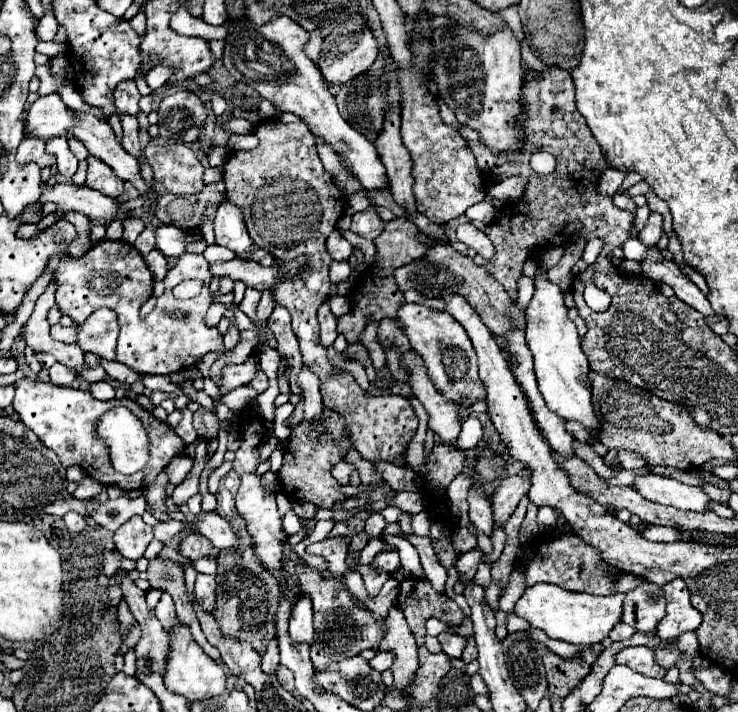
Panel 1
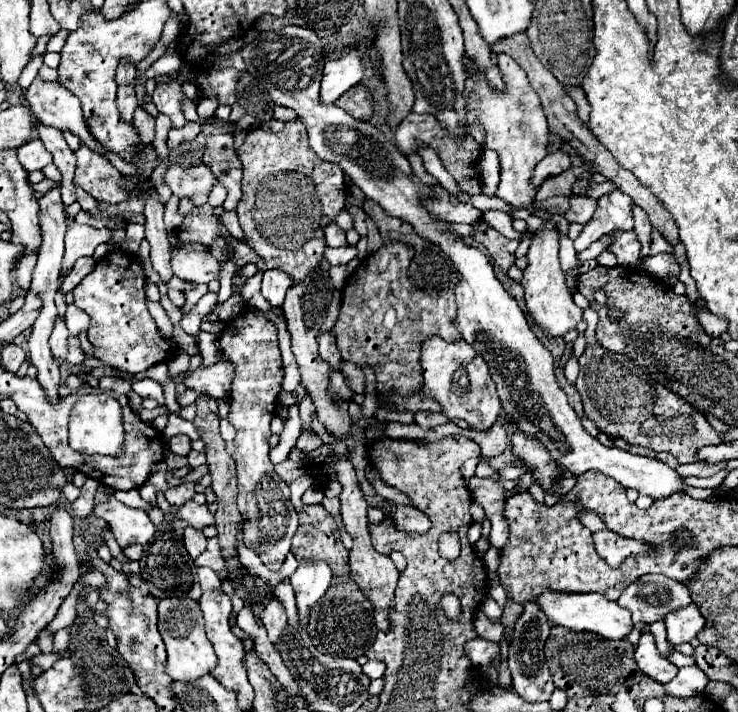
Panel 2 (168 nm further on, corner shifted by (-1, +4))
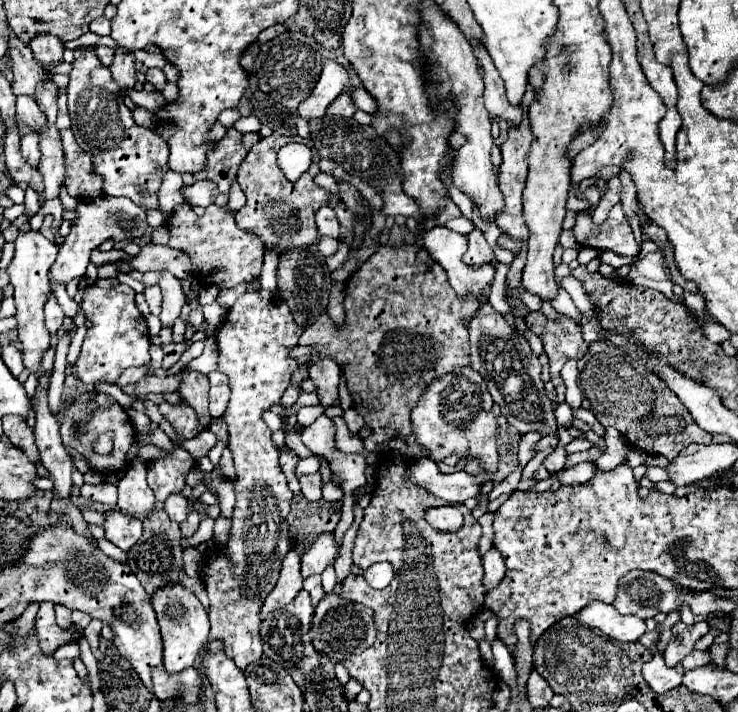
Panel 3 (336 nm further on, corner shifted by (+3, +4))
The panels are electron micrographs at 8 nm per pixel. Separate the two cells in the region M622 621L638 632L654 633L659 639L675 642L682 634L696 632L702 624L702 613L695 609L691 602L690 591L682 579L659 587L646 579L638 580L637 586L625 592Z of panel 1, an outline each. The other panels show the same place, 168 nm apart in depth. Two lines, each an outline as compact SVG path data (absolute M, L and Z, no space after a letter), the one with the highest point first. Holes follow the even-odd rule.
M682 579L663 585L663 596L666 599L666 610L654 632L659 639L675 642L682 634L696 632L702 624L702 613L695 609L691 602L690 591Z
M640 579L637 586L625 592L623 601L622 621L638 632L654 633L666 610L663 587Z

